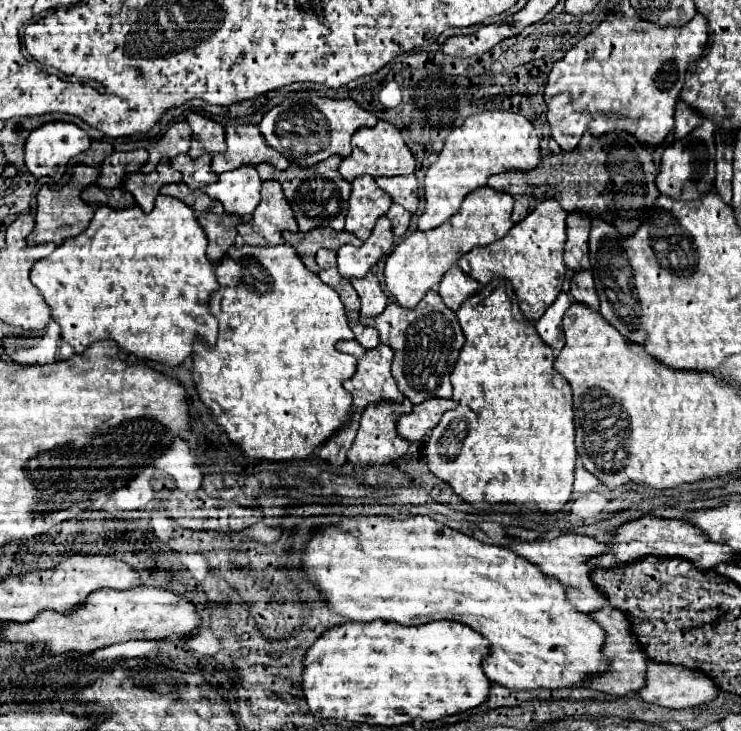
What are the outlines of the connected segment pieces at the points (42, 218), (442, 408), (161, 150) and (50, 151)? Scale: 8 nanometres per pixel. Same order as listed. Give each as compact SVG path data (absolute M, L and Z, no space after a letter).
M79 164L79 166L75 166L75 170L73 170L73 176L71 176L73 180L71 180L71 184L67 184L67 186L63 186L63 188L59 188L59 190L49 188L49 186L43 186L43 188L39 190L39 194L37 194L35 228L33 228L33 232L27 236L27 244L53 242L53 244L61 246L61 242L63 242L65 238L73 238L73 236L81 234L81 232L89 226L95 208L89 206L89 204L85 204L85 202L81 202L79 194L81 194L83 188L95 184L97 178L99 178L99 174L101 174L101 172L99 172L97 168Z
M433 398L425 400L423 404L413 406L411 414L405 414L397 422L397 432L401 438L409 442L419 442L429 430L437 426L441 416L447 410L453 410L457 406L455 400L443 400L443 398Z
M175 122L169 126L163 138L149 146L149 160L141 168L143 174L151 172L161 160L171 160L177 154L187 154L191 146L191 126L187 122Z
M49 122L37 130L31 132L31 136L25 142L25 166L27 170L39 180L43 176L53 178L55 182L59 182L67 170L67 164L73 156L85 152L89 148L91 140L87 136L85 130L81 130L79 126L71 124L71 122Z

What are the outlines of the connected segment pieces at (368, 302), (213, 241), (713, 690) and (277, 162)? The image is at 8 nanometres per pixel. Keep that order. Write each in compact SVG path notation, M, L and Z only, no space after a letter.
M369 272L367 278L353 278L351 284L361 298L361 316L377 316L385 310L387 296L383 294L381 284L373 272Z
M201 212L197 214L197 222L207 234L209 246L207 256L213 264L221 262L221 258L227 254L227 250L235 244L237 226L241 224L241 218L229 218L229 214L213 214L213 212Z
M649 662L647 684L645 684L645 690L641 690L639 694L645 702L651 702L663 708L695 708L695 706L715 700L719 694L719 688L707 674L699 670L691 670L685 666L673 666L673 664Z
M227 126L227 152L213 156L211 170L221 174L227 170L237 170L245 164L257 166L263 162L277 170L285 170L289 166L289 160L281 158L281 154L277 154L277 150L273 150L265 138L261 138L257 126Z

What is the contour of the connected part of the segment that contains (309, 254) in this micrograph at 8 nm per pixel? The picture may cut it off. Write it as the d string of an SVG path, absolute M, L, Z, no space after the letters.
M315 228L315 230L309 230L303 234L299 246L295 246L299 258L303 260L303 264L313 272L317 274L317 262L315 262L315 254L319 248L333 248L333 250L339 250L343 244L353 244L353 246L361 246L363 242L349 234L349 232L335 232L335 230L329 230L329 228Z

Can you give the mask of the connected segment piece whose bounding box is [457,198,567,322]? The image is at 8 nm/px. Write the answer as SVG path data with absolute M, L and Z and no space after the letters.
M547 198L537 204L537 210L529 214L521 224L515 224L501 242L493 246L483 246L481 250L471 250L457 262L457 266L471 276L473 280L487 286L495 278L505 278L511 282L517 296L521 314L529 322L537 322L543 312L555 302L563 290L565 264L563 264L563 246L565 246L565 210L557 206L555 198Z

